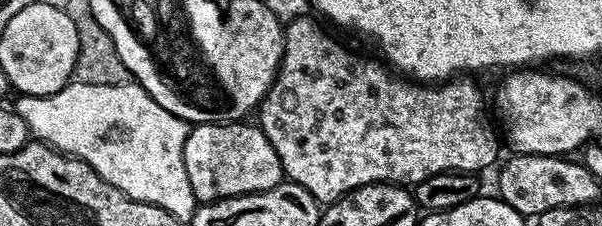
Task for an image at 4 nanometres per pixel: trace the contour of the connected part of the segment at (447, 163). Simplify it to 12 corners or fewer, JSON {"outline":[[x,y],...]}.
{"outline":[[307,17],[259,127],[328,206],[481,174],[473,78],[414,82]]}

